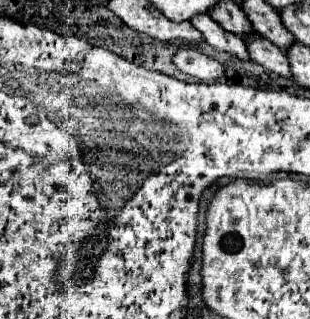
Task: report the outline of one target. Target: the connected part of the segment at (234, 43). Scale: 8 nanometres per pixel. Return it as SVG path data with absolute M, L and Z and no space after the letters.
M202 16L202 18L194 18L192 22L194 28L198 28L206 42L216 48L216 50L222 50L222 52L230 52L234 54L236 58L240 60L250 60L250 54L248 54L248 48L246 48L246 42L242 42L238 36L222 30L222 26L218 26L210 16Z

